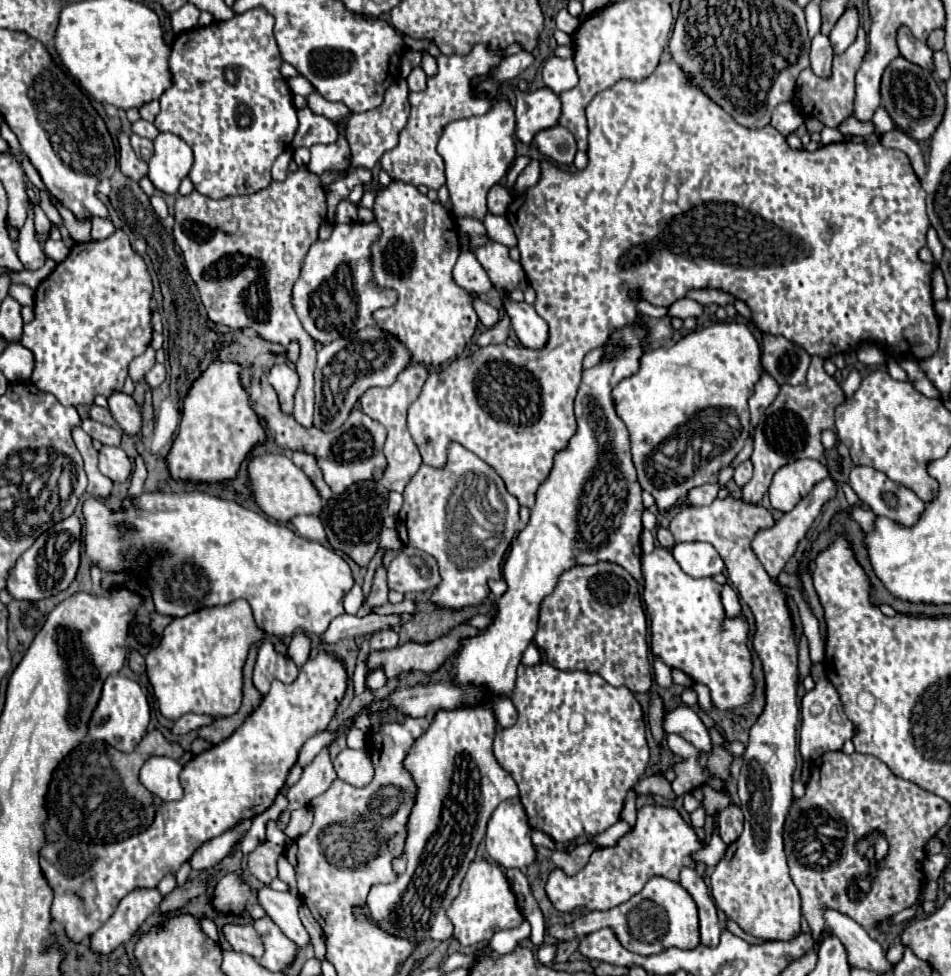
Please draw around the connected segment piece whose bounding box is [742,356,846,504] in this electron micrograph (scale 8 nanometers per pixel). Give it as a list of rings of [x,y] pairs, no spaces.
[[[814,356],[808,378],[800,386],[780,386],[780,394],[762,414],[756,432],[754,432],[754,476],[742,488],[742,500],[748,504],[760,504],[762,496],[766,494],[770,480],[778,468],[790,464],[800,458],[820,458],[824,454],[824,446],[820,436],[824,430],[834,430],[834,410],[846,396],[838,382],[826,374],[824,358]]]

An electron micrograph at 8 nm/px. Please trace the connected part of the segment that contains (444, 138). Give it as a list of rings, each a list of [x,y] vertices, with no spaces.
[[[506,94],[494,98],[494,106],[484,116],[454,120],[444,126],[438,140],[438,152],[446,162],[446,186],[450,190],[450,204],[456,218],[472,216],[482,220],[486,216],[486,194],[498,184],[510,164],[514,162],[514,108]]]

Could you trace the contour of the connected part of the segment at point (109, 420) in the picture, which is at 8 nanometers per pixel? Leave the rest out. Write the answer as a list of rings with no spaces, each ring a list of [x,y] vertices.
[[[96,404],[90,408],[90,418],[96,420],[96,422],[102,422],[102,424],[106,424],[106,426],[116,426],[112,414],[110,414],[106,408],[100,408],[100,406],[96,406]]]

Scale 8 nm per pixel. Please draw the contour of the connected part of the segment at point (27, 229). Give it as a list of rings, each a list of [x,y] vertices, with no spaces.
[[[30,202],[30,212],[26,218],[26,224],[20,230],[18,258],[22,260],[26,270],[38,270],[46,262],[46,254],[42,252],[42,246],[36,240],[36,232],[34,232],[34,204],[32,202]]]

